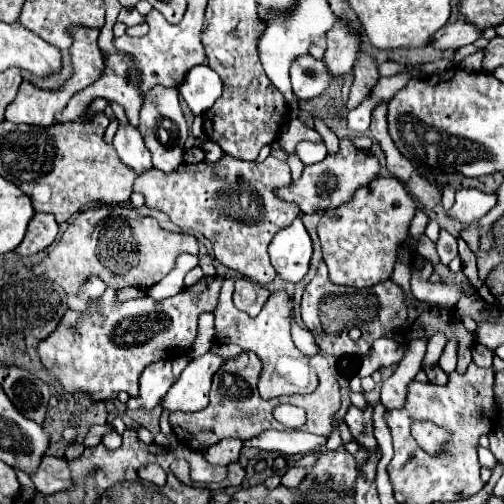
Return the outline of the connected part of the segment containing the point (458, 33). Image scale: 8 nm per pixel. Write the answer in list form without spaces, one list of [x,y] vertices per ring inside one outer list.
[[[458,20],[458,22],[446,24],[446,26],[442,26],[442,28],[438,30],[438,32],[434,34],[432,46],[434,46],[434,48],[440,48],[440,50],[460,48],[460,46],[466,46],[466,44],[476,42],[482,34],[484,34],[484,28],[480,28],[480,26],[476,26],[476,24],[470,24],[470,22],[466,22],[466,20]]]

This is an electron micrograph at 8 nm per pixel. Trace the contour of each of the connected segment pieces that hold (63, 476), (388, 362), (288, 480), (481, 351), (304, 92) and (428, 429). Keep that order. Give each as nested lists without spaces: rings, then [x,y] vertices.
[[[46,456],[38,468],[36,474],[32,474],[32,480],[36,484],[36,490],[40,494],[56,494],[72,486],[70,468],[66,458],[52,458]]]
[[[378,338],[374,340],[374,344],[370,348],[370,352],[362,358],[362,368],[360,368],[360,378],[372,376],[372,372],[384,368],[384,366],[392,366],[398,364],[402,358],[404,350],[402,346],[392,338]]]
[[[292,466],[282,476],[282,484],[284,486],[298,486],[300,480],[304,480],[304,476],[306,476],[306,468],[304,466]]]
[[[474,344],[474,350],[472,350],[472,360],[482,366],[482,368],[490,368],[492,366],[492,360],[494,360],[494,352],[482,344]]]
[[[310,54],[298,56],[292,62],[290,78],[292,78],[294,94],[300,100],[308,100],[324,94],[328,84],[334,80],[334,76],[326,70],[324,60],[316,60]]]
[[[414,422],[412,436],[426,452],[440,452],[440,446],[448,440],[448,432],[440,430],[432,422]]]

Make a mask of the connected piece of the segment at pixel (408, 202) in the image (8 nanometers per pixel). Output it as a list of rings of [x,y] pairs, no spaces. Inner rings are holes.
[[[380,176],[372,186],[358,190],[348,206],[326,210],[318,224],[318,236],[330,280],[352,288],[372,288],[388,280],[398,262],[398,248],[408,238],[408,226],[414,214],[414,200],[404,190],[404,184],[392,176]]]

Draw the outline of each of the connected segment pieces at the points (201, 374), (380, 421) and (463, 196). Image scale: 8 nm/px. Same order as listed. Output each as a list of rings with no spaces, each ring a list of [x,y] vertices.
[[[212,352],[194,358],[172,388],[162,398],[160,406],[168,412],[198,412],[208,406],[208,392],[212,374],[224,364],[224,360]]]
[[[376,402],[372,406],[372,426],[374,426],[374,438],[380,446],[380,452],[382,452],[382,460],[384,466],[388,466],[388,462],[392,460],[392,438],[390,438],[390,430],[386,426],[386,420],[384,420],[384,404],[382,402]]]
[[[460,188],[456,190],[454,206],[446,214],[450,220],[456,222],[474,222],[482,218],[488,210],[492,210],[496,200],[498,200],[496,194],[486,194],[476,188]]]

